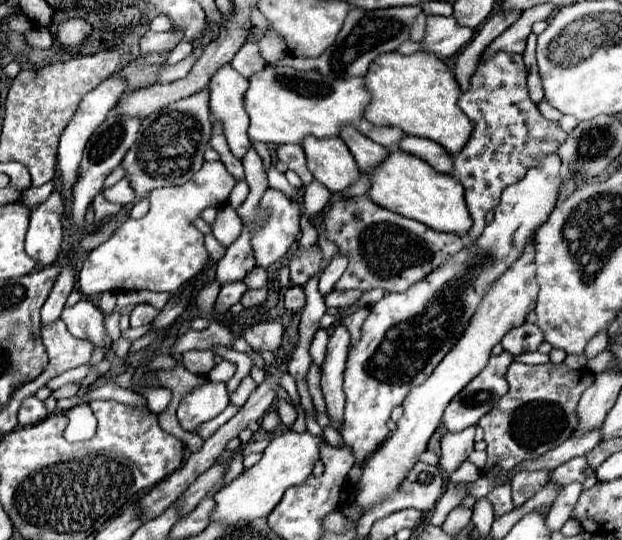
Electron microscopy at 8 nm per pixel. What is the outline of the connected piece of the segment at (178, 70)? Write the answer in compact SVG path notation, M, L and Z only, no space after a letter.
M198 44L192 54L188 58L184 58L182 62L178 62L176 66L168 66L164 64L158 72L158 82L160 84L168 84L168 82L174 82L174 80L180 80L180 78L186 78L186 74L192 70L194 62L202 56L202 50L204 50L204 44Z

